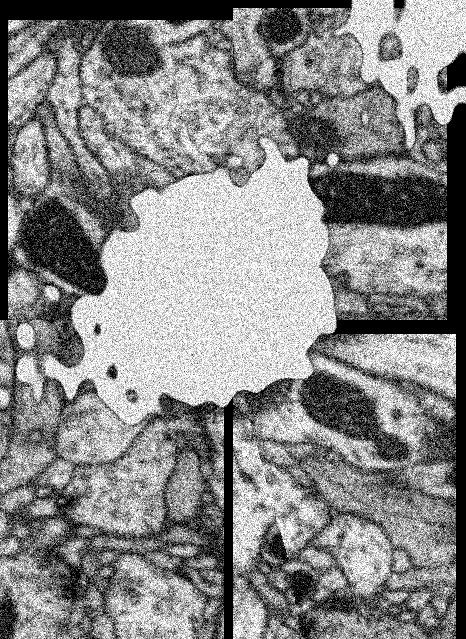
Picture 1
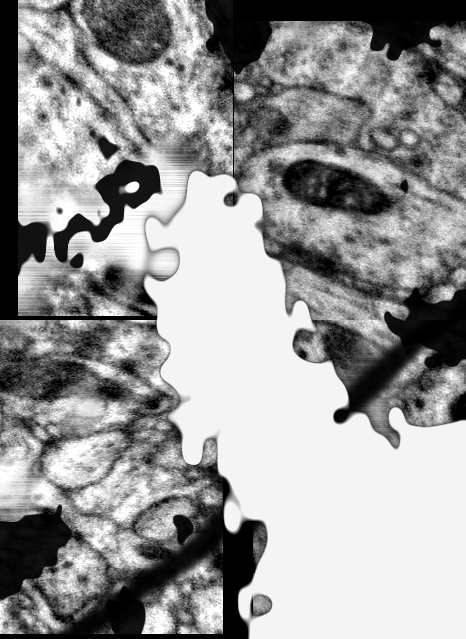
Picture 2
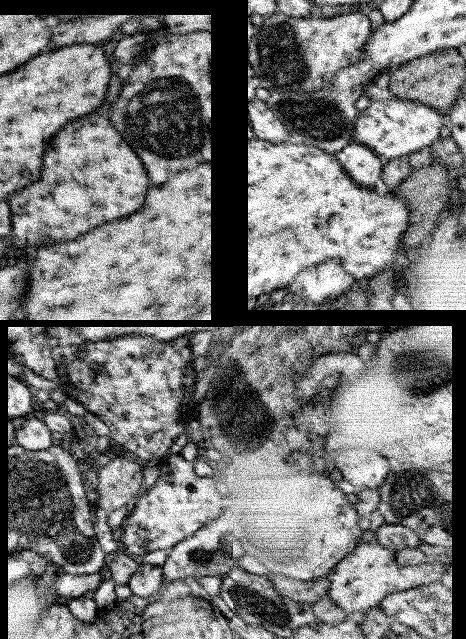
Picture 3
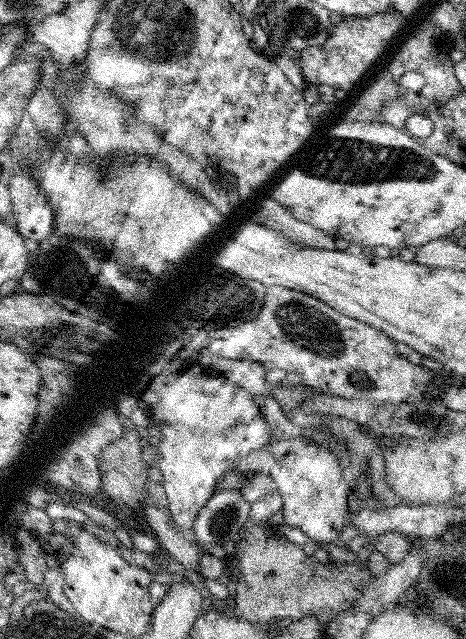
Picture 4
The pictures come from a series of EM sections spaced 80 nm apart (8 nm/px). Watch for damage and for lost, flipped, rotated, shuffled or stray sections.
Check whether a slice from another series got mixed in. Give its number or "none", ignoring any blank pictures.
3

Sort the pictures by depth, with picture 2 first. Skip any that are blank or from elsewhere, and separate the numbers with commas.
2, 4, 1

